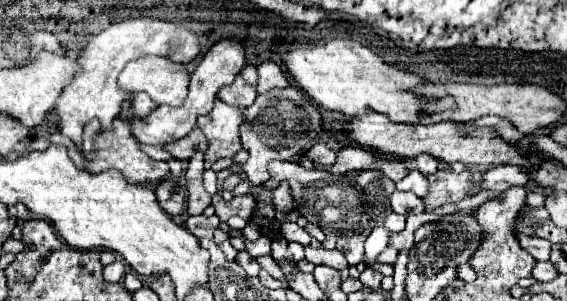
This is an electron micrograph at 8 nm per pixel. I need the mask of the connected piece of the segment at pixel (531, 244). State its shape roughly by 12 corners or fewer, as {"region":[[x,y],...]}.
{"region":[[519,233],[521,247],[535,261],[549,261],[549,241]]}

